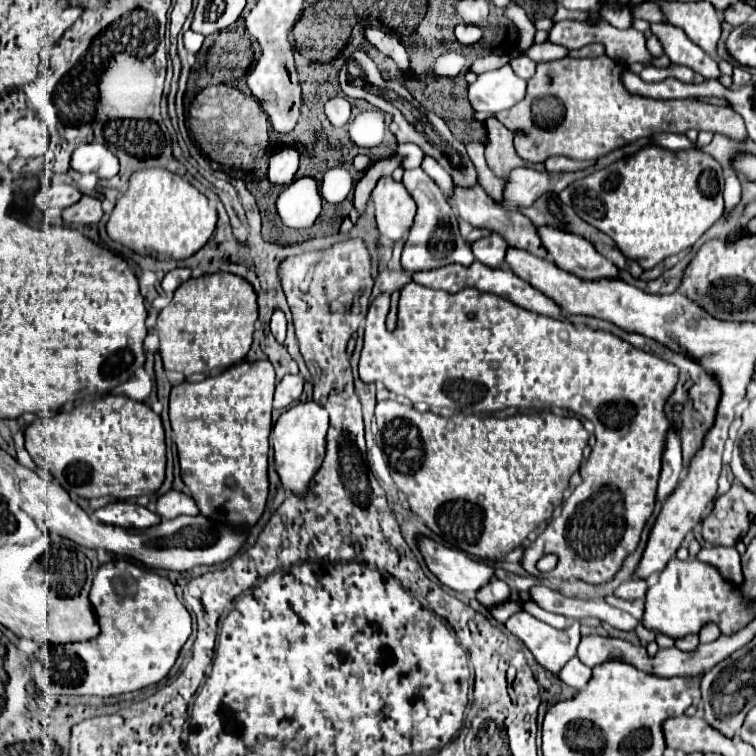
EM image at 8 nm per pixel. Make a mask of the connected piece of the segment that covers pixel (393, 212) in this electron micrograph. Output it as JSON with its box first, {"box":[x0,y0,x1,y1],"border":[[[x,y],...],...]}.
{"box":[372,176,416,238],"border":[[[392,176],[380,178],[372,198],[376,204],[376,222],[382,238],[406,238],[416,216],[416,204],[404,190],[404,184],[396,182]]]}

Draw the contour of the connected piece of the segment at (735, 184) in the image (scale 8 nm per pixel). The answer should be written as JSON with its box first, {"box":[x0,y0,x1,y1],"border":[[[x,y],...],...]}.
{"box":[724,174,742,216],"border":[[[728,174],[726,188],[724,188],[724,202],[726,202],[724,216],[728,216],[730,210],[736,208],[736,204],[740,202],[740,196],[742,196],[742,188],[740,188],[740,182],[738,182],[736,174]]]}

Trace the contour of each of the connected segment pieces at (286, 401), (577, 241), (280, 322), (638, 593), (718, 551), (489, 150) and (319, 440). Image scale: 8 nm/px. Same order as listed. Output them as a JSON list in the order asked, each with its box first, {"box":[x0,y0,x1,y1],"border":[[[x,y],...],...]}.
[{"box":[274,376,304,410],"border":[[[284,376],[278,386],[276,386],[276,394],[274,394],[274,408],[282,410],[286,406],[290,406],[292,402],[296,402],[302,394],[302,386],[304,386],[304,380],[300,376]]]},{"box":[538,226,618,278],"border":[[[552,226],[538,228],[538,236],[562,270],[568,270],[580,278],[618,276],[618,268],[600,252],[596,252],[596,248],[586,238]]]},{"box":[270,310,286,344],"border":[[[276,310],[276,312],[274,312],[272,322],[270,322],[270,330],[272,330],[274,338],[282,344],[282,342],[284,342],[284,338],[286,338],[286,318],[284,318],[284,314],[282,314],[280,310]]]},{"box":[614,580,648,600],"border":[[[628,580],[628,582],[622,582],[622,586],[618,590],[614,590],[614,596],[622,598],[622,600],[638,600],[638,598],[644,598],[646,588],[648,588],[646,582]]]},{"box":[698,546,742,584],"border":[[[712,546],[702,548],[698,554],[698,560],[718,568],[718,572],[732,584],[742,582],[742,566],[740,566],[740,554],[736,548],[724,548],[724,546]]]},{"box":[486,118,520,178],"border":[[[496,118],[486,120],[486,126],[488,126],[488,140],[490,140],[486,146],[486,162],[496,176],[504,178],[512,172],[514,166],[520,166],[520,158],[512,144],[512,134]]]},{"box":[270,402,328,498],"border":[[[302,402],[288,408],[286,412],[280,414],[280,418],[272,428],[270,442],[274,448],[274,468],[280,476],[282,488],[286,488],[292,494],[298,494],[298,498],[306,496],[310,480],[314,478],[324,460],[326,430],[328,430],[328,414],[316,402]]]}]

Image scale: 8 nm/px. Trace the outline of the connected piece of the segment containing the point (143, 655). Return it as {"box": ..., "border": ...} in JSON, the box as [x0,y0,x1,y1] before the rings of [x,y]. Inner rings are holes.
{"box":[34,558,190,696],"border":[[[116,558],[108,564],[102,564],[94,576],[94,584],[90,590],[90,602],[94,606],[100,634],[82,646],[42,646],[38,650],[38,662],[42,664],[46,676],[44,680],[34,678],[34,684],[46,696],[120,696],[150,684],[160,682],[170,668],[174,666],[184,642],[190,636],[190,614],[184,604],[178,600],[174,586],[168,578],[142,570],[130,560]]]}

